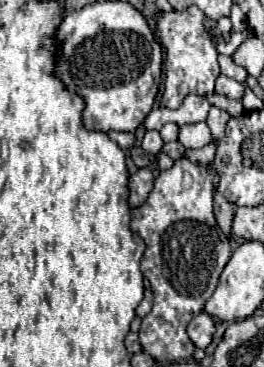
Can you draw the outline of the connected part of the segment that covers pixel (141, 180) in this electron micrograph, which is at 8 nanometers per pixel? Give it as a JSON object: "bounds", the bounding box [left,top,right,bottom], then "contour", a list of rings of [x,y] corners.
{"bounds":[127,168,153,208],"contour":[[[139,168],[135,174],[129,176],[129,182],[127,182],[127,188],[129,188],[129,206],[135,208],[135,206],[141,206],[149,192],[153,190],[153,174],[149,168]]]}

